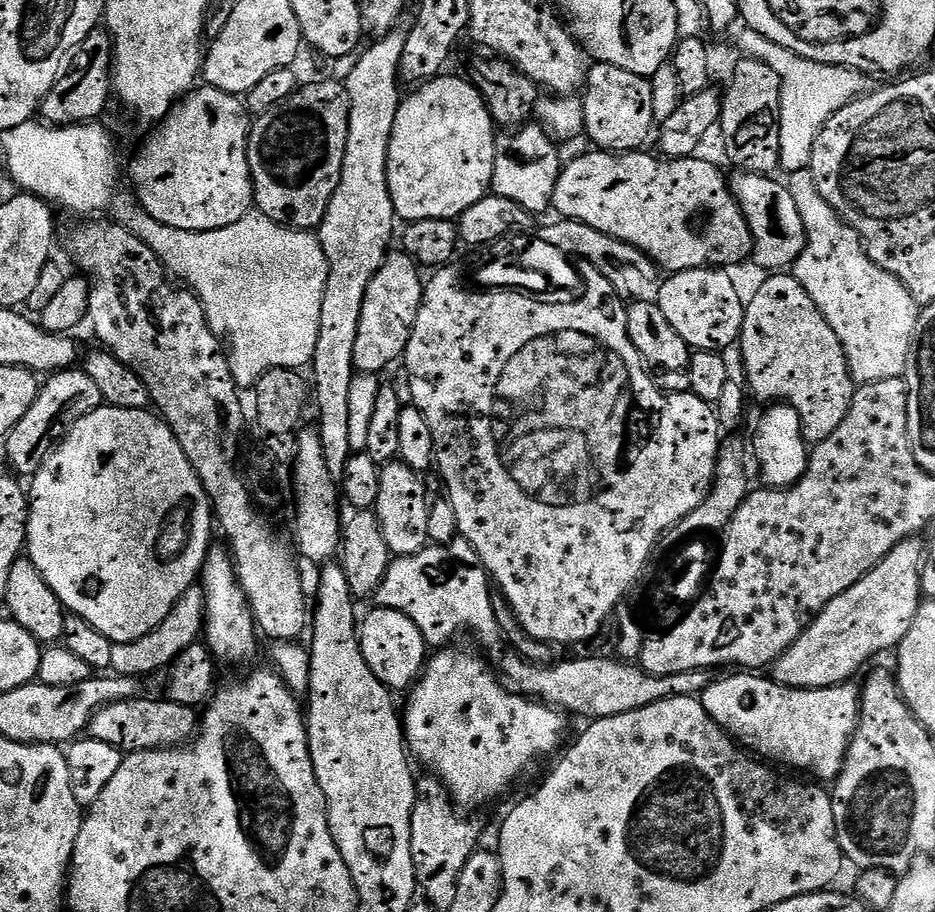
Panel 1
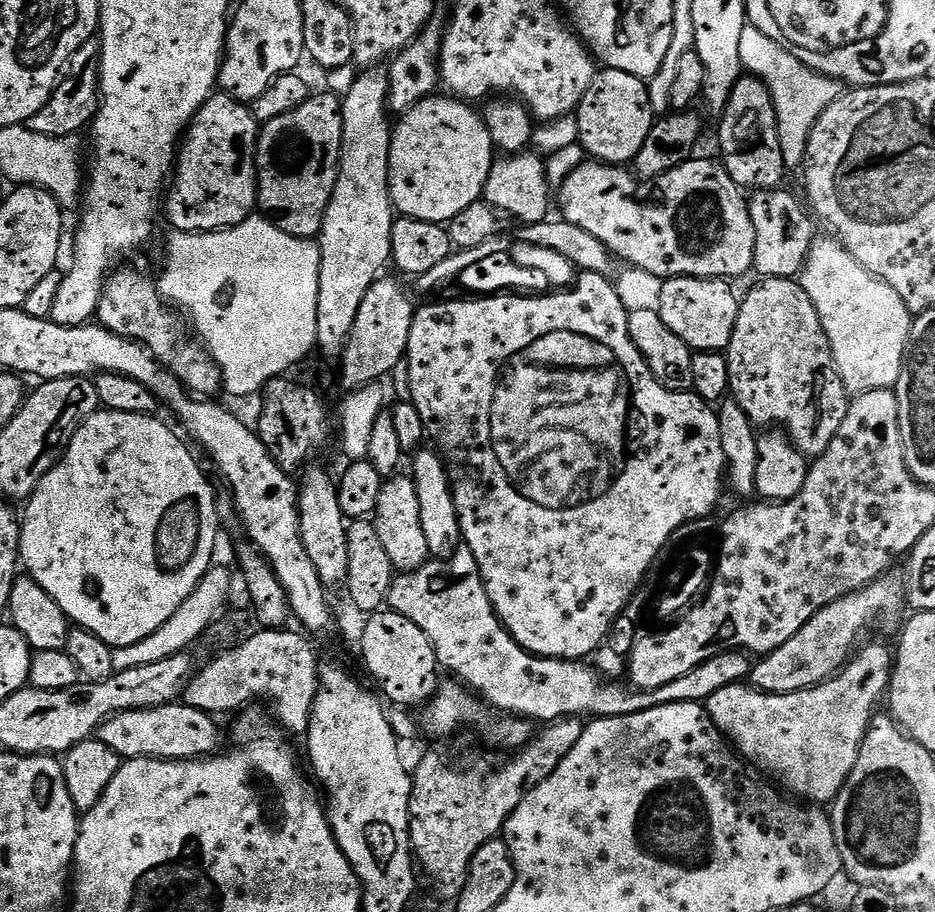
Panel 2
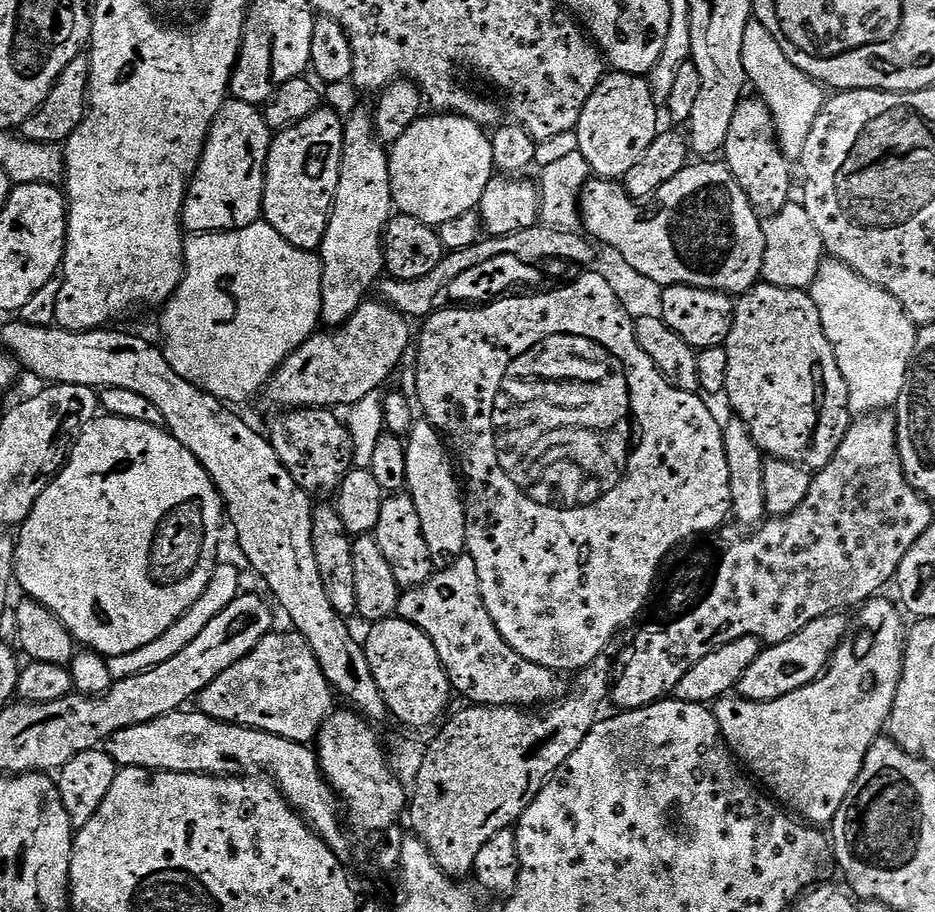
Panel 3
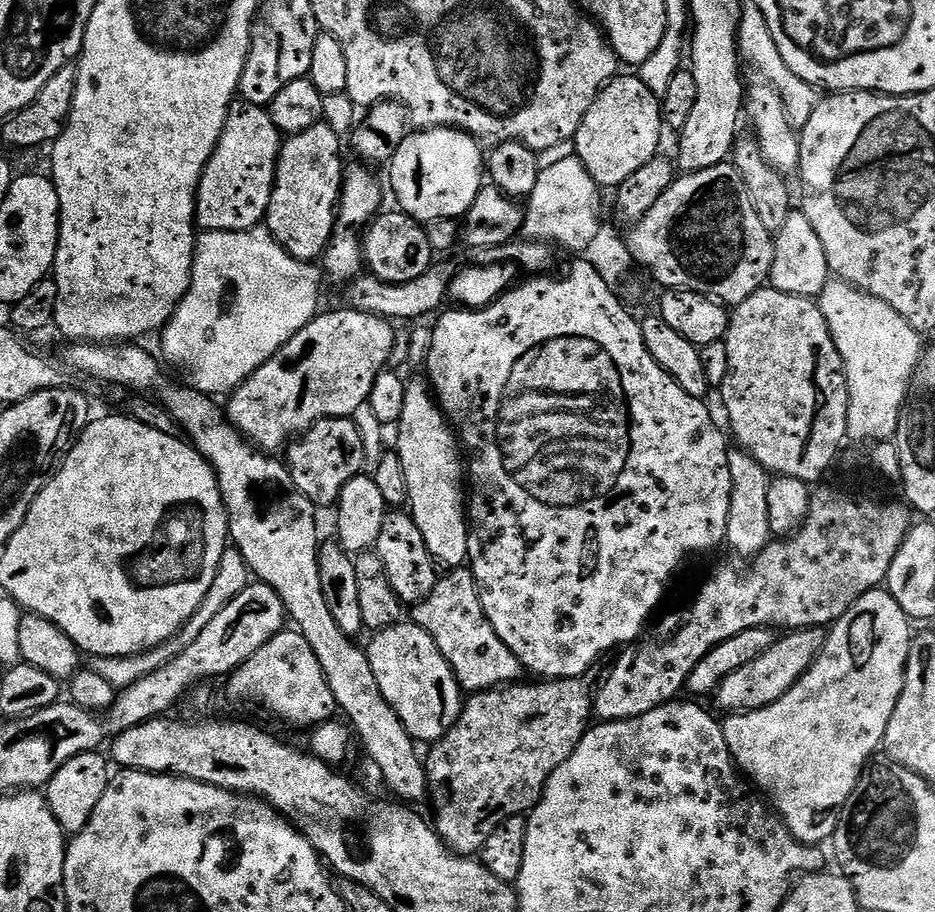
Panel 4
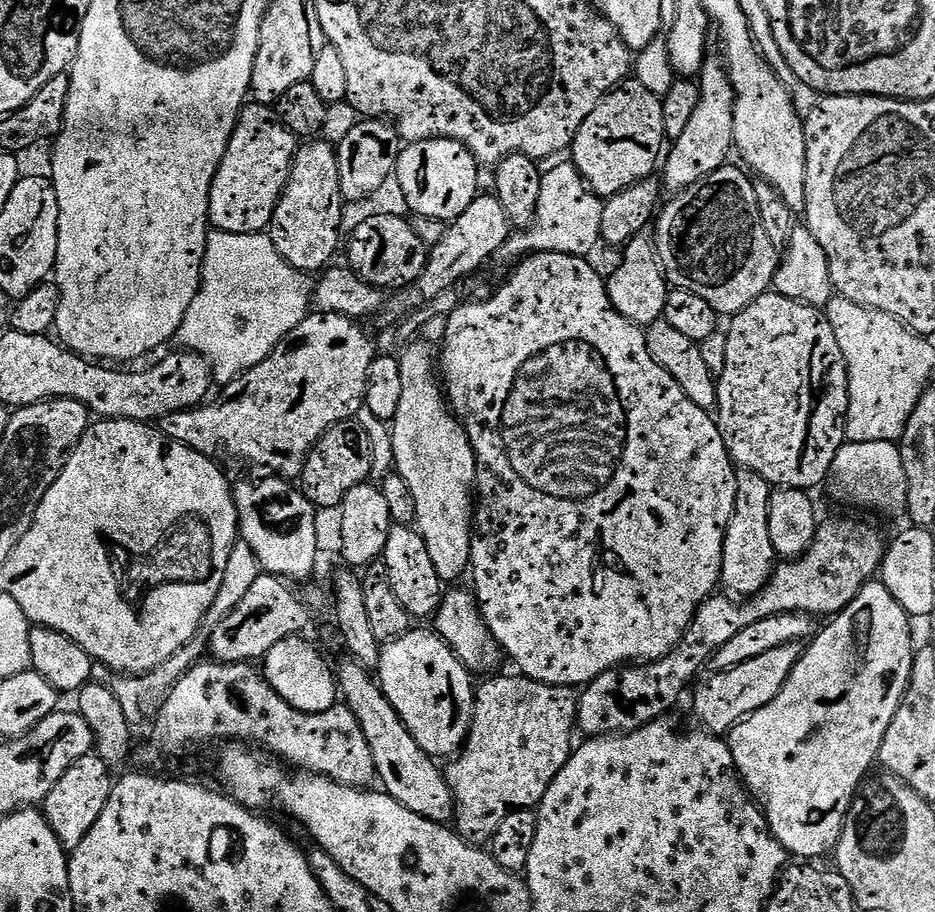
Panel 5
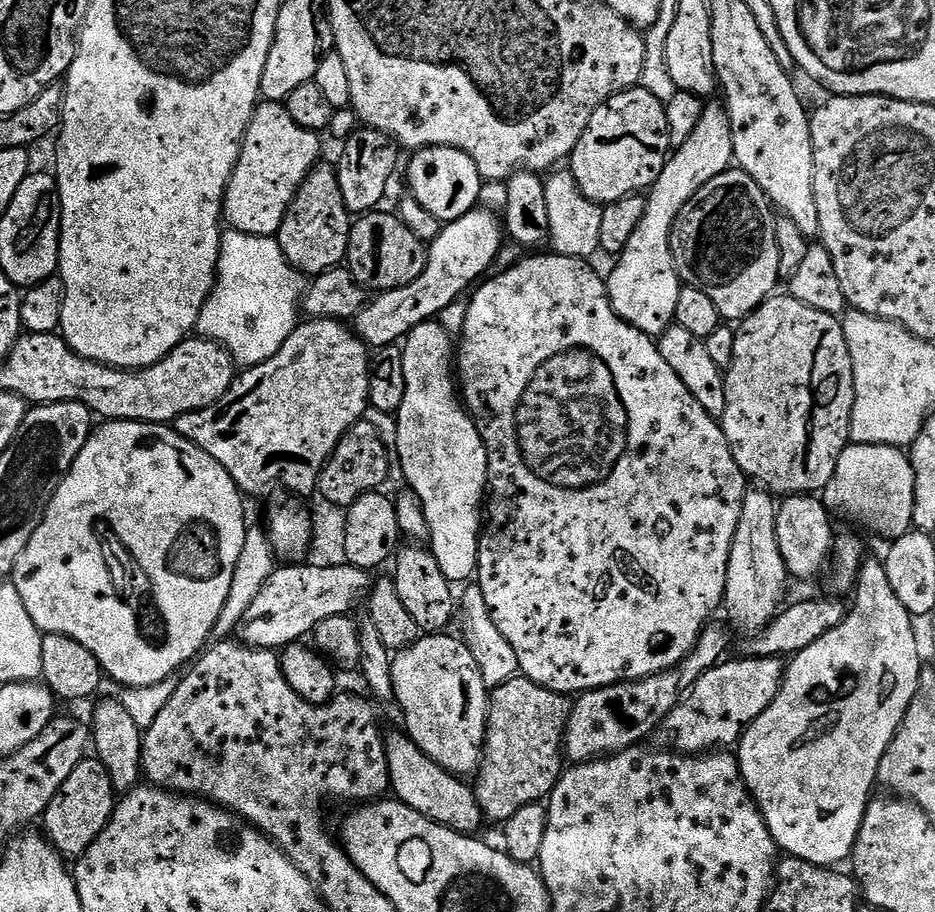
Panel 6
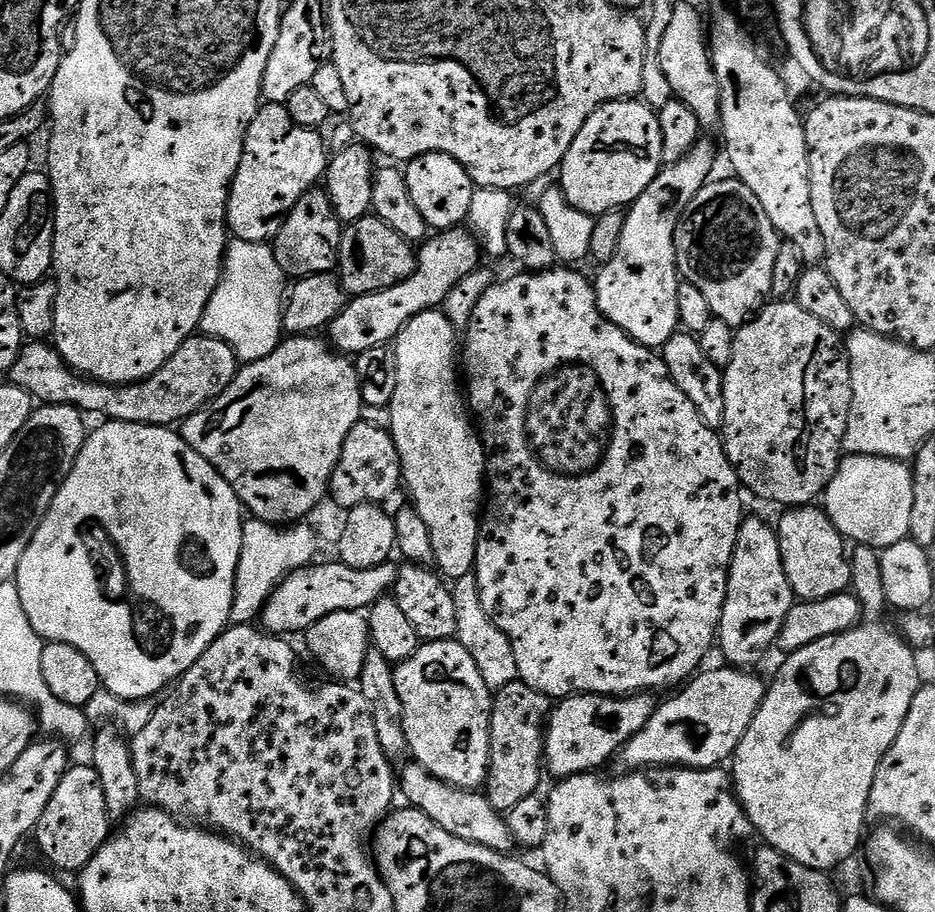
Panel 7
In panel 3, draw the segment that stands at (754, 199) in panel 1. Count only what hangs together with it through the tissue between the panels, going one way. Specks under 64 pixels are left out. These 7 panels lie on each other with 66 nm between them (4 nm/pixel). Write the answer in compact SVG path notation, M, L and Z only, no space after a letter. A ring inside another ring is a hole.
M790 202L781 212L767 217L764 225L764 261L760 275L763 283L783 288L811 289L812 282L820 269L826 253L824 243L810 222L803 203Z

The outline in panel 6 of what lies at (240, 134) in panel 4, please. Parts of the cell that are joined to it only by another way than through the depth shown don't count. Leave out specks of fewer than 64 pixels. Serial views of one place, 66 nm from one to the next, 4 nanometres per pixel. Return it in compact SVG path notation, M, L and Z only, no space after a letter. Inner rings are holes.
M257 103L256 112L244 131L244 140L240 144L240 157L228 180L228 189L224 191L222 216L227 227L244 232L248 236L276 236L282 226L284 216L288 213L288 207L292 205L292 199L296 196L296 191L321 159L320 140L321 137L317 133L298 126L294 118L290 118L283 103Z

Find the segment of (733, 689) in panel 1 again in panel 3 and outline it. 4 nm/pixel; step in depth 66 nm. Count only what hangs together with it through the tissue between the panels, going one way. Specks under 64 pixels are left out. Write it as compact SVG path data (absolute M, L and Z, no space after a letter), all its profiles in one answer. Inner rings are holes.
M873 598L855 609L856 617L848 620L844 639L813 684L770 702L745 700L739 694L729 694L721 696L714 704L720 736L732 755L785 809L814 826L829 825L836 816L862 770L870 746L881 739L888 715L892 713L904 665L906 632L903 627L900 629L897 605L880 599L884 598Z

